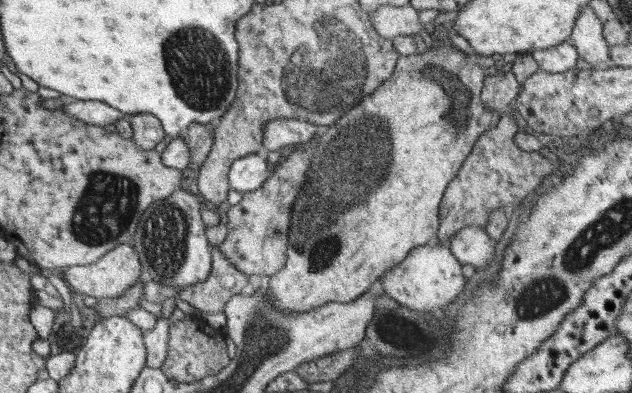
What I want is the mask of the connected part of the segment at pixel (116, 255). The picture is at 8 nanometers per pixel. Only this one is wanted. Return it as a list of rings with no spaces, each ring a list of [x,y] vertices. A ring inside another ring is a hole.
[[[125,243],[116,246],[115,249],[110,250],[93,264],[67,267],[67,270],[61,272],[60,275],[78,298],[83,295],[93,296],[97,299],[115,298],[123,296],[125,290],[139,280],[139,276],[141,276],[139,257],[140,255],[137,254],[136,249],[131,248],[131,244]]]

